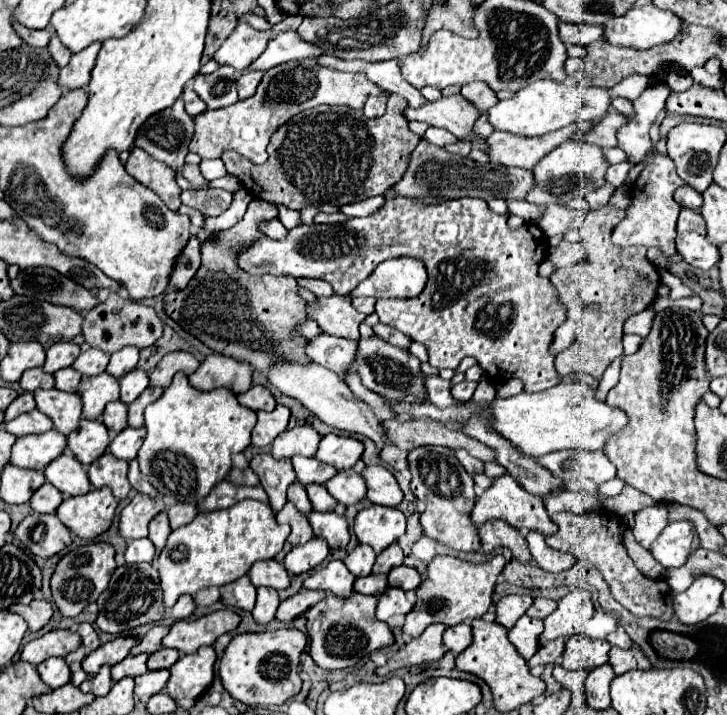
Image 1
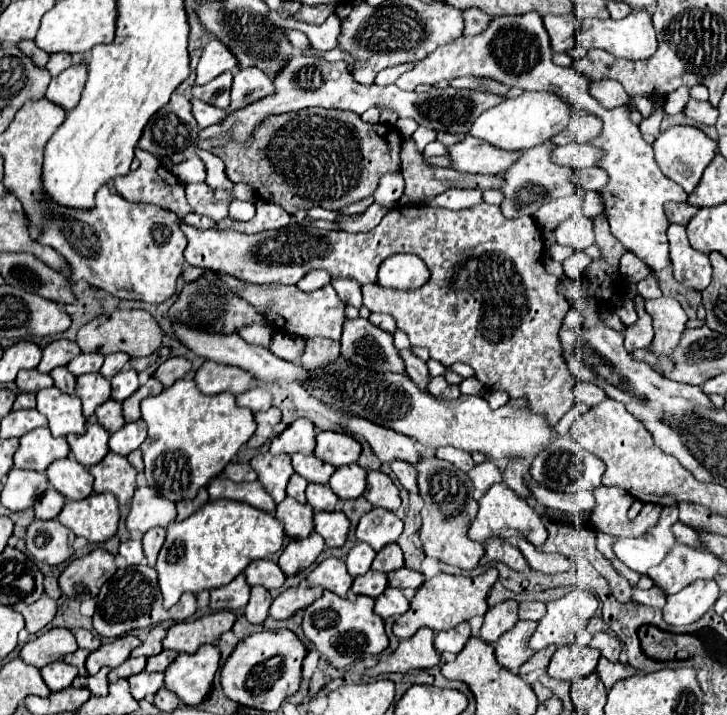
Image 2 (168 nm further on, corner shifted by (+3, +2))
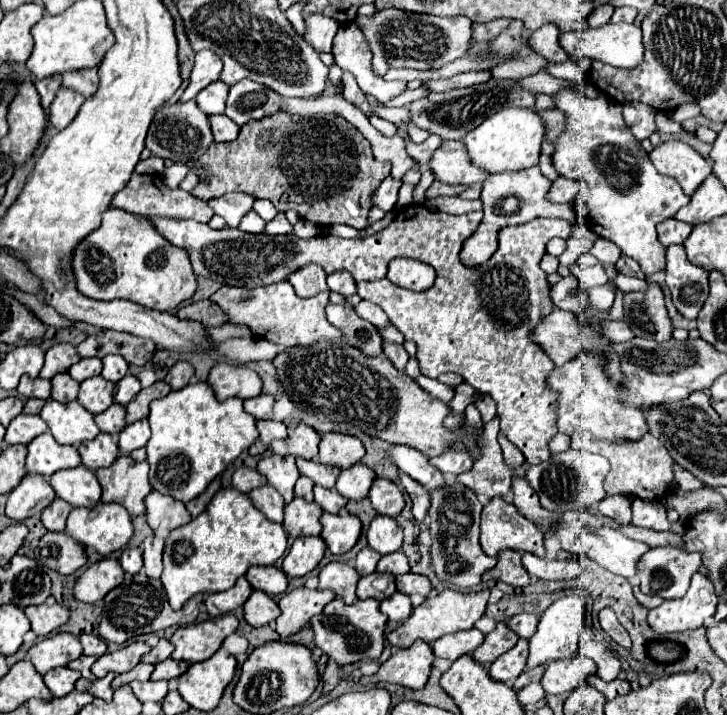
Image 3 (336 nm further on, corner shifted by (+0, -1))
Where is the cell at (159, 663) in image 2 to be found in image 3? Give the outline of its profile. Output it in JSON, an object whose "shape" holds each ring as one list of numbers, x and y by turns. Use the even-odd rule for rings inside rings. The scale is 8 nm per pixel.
{"shape":[[166,658,164,662,156,664,156,670,152,672,152,680,172,680,172,678,184,674,184,670,188,670,188,662]]}

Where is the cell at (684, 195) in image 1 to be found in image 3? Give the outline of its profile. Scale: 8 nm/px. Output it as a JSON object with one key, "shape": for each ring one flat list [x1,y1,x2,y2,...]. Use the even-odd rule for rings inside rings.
{"shape":[[666,218,664,222,658,224,658,236,664,246,670,244,682,244,692,232,692,224,676,220,676,218]]}

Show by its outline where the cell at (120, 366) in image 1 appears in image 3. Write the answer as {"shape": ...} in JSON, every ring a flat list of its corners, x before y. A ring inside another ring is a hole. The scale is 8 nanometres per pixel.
{"shape":[[106,356,106,358,102,358,102,362,104,362,102,376,110,382,122,380,128,372,128,362,122,356]]}

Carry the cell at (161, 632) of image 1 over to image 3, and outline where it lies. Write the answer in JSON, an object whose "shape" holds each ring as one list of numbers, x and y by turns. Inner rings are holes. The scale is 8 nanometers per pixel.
{"shape":[[160,638,158,644,156,644,148,654,144,654,142,662,152,662,152,664,156,664,156,662,166,660,170,654,172,654,172,642,166,640,166,638]]}

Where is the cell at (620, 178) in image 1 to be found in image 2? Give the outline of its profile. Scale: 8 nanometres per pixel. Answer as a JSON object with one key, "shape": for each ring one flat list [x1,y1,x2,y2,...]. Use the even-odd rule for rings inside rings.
{"shape":[[587,167,573,173,573,183,577,183,581,191,601,191,605,181,607,181,607,173,599,167]]}

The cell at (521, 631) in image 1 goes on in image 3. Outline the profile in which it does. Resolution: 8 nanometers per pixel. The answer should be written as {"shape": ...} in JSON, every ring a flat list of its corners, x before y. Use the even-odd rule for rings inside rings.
{"shape":[[520,638,514,648,510,648,500,658,496,658,496,662,492,662,492,666,490,666,492,678,506,682,506,684,512,684,526,668,528,644,530,644,528,638]]}

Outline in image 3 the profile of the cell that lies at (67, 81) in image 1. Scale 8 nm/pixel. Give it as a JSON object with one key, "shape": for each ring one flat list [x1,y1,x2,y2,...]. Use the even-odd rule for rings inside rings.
{"shape":[[62,86,50,104,50,124,58,130,66,128,78,114,78,108,82,106,82,102,84,102,84,96,80,92]]}

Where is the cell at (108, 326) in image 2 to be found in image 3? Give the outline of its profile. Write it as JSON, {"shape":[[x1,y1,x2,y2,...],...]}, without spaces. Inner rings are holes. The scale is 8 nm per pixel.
{"shape":[[102,330,98,334,88,336,82,344,78,344,78,354,82,358,88,358,88,356,104,358,108,354,120,354,126,358,128,364,144,366,156,354,156,346,128,332]]}

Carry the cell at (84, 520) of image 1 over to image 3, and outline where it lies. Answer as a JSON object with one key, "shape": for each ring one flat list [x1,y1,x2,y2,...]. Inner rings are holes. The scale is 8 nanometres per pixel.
{"shape":[[98,502,92,508,72,508,68,522,66,522,66,532,80,544,92,546,98,554,106,556,114,550,120,550,132,536,132,520,130,514,124,510,120,504,104,504]]}

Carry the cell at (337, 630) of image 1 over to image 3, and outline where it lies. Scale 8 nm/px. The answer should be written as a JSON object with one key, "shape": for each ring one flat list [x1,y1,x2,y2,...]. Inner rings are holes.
{"shape":[[334,598,328,606,324,606,322,614,314,616,312,630,314,630,314,644,336,660,340,666,354,664,360,660,376,660,384,650,384,624,388,618,378,608,378,600,356,600,354,604,346,604,342,598]]}

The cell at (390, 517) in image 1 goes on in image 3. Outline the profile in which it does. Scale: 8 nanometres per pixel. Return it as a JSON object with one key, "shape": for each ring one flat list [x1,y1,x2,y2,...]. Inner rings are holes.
{"shape":[[378,514,370,522,366,538,370,548,374,548,378,554,384,556,384,554,396,552,402,546,402,528,394,518]]}

